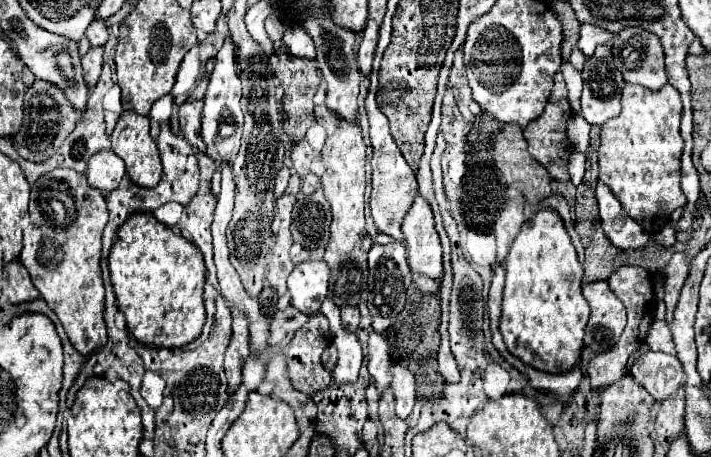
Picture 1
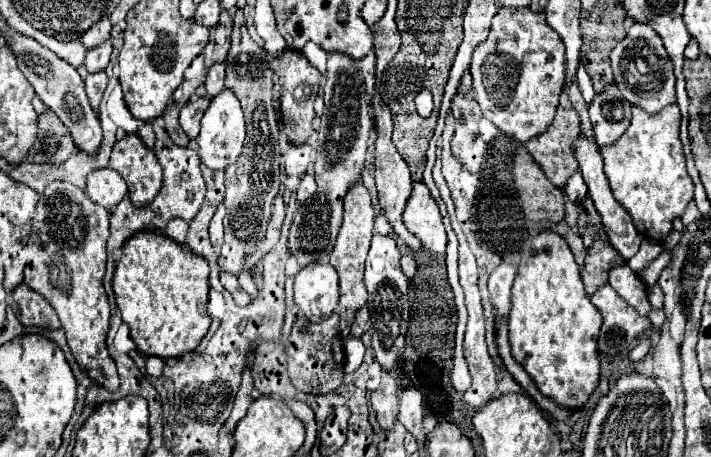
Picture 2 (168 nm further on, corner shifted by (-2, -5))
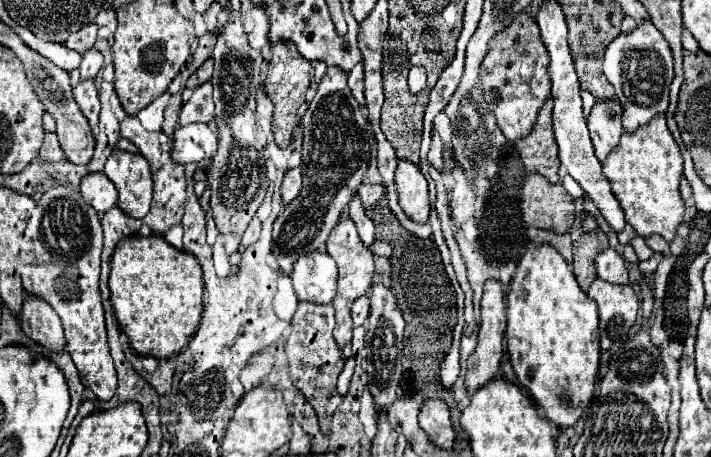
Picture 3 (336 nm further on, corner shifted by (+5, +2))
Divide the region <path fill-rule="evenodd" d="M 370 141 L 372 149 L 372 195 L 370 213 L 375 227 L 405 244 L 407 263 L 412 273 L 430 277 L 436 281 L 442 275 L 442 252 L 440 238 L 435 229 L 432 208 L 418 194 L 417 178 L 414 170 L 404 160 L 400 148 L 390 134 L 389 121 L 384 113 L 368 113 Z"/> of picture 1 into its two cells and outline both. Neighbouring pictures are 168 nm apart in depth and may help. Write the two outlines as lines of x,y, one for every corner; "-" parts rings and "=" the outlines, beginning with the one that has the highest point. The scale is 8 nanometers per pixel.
368,113
370,124
370,141
372,149
372,195
370,197
370,213
375,227
394,239
395,242
404,243
402,222
404,216
412,207
418,194
417,178
414,170
404,160
400,148
390,134
389,121
384,113
=
419,194
404,216
401,229
411,272
436,281
443,272
443,249
435,229
432,208

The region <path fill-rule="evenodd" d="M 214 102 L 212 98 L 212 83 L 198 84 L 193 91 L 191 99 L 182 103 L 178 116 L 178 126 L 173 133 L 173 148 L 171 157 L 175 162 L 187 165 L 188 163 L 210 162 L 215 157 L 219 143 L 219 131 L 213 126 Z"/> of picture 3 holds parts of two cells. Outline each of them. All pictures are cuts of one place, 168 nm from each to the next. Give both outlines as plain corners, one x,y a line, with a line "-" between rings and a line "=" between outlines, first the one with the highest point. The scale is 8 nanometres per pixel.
212,83
198,84
193,91
191,99
182,103
178,116
178,126
189,124
213,123
214,102
212,98
=
210,122
177,126
172,137
171,157
182,165
209,163
217,152
219,134

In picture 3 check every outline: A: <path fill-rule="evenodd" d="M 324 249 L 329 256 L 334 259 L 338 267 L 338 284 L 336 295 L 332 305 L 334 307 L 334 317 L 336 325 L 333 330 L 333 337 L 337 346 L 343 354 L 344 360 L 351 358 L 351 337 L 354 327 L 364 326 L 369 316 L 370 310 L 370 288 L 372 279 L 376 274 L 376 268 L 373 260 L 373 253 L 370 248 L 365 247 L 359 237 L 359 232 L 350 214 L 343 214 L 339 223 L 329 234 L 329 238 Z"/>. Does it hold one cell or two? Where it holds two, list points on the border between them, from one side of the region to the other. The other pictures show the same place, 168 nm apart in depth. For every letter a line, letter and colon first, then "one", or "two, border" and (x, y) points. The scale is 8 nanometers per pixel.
A: two, border (368, 295), (362, 294), (351, 305), (350, 319), (354, 326)

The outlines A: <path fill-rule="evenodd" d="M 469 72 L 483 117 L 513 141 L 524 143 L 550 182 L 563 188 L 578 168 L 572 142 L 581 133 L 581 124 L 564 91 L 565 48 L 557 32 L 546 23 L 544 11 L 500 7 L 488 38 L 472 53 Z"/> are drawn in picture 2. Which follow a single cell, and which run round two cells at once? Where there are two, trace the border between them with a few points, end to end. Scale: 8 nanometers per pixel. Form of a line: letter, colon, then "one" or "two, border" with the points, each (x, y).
A: two, border (563, 89), (559, 94), (558, 103), (551, 122), (544, 131), (534, 135), (524, 143)

